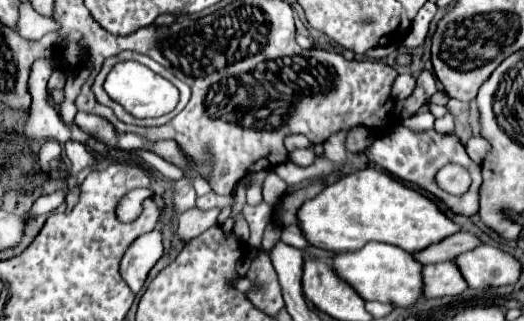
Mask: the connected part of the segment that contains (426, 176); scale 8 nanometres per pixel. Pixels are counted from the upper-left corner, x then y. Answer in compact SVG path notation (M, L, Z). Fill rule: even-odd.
M397 125L397 127L391 127L383 137L375 139L373 145L369 147L367 151L369 155L369 161L371 165L379 165L383 167L385 171L389 171L391 175L395 175L397 179L401 181L409 181L417 187L421 187L423 191L435 195L439 201L443 201L453 213L457 215L475 215L479 211L479 185L481 185L481 165L471 161L469 155L465 153L465 147L463 143L459 143L459 139L455 135L439 135L437 131L421 131L421 133L413 133L411 129L403 127L403 125ZM447 163L459 163L463 165L471 177L473 177L473 183L469 187L469 191L465 195L449 195L445 191L441 191L435 183L435 173L447 165Z

